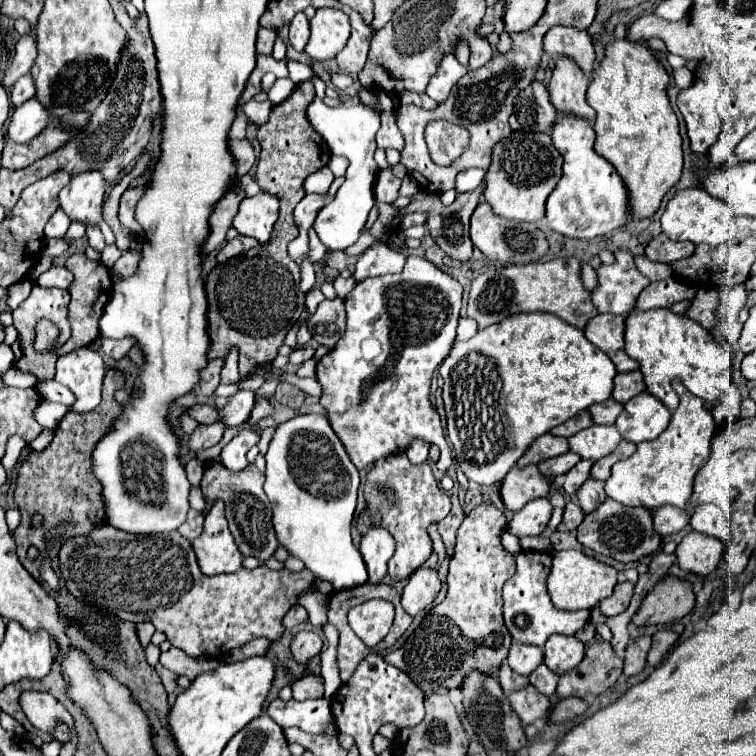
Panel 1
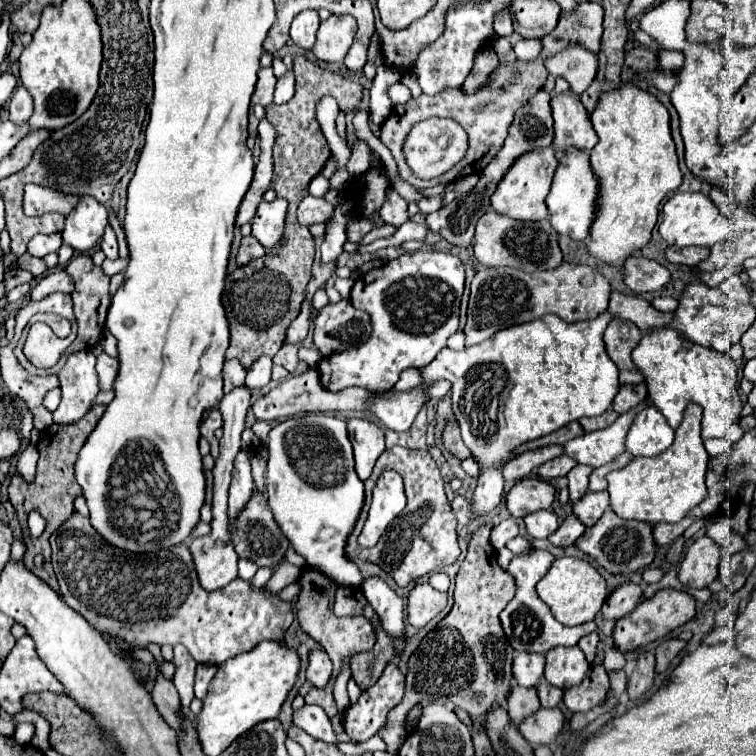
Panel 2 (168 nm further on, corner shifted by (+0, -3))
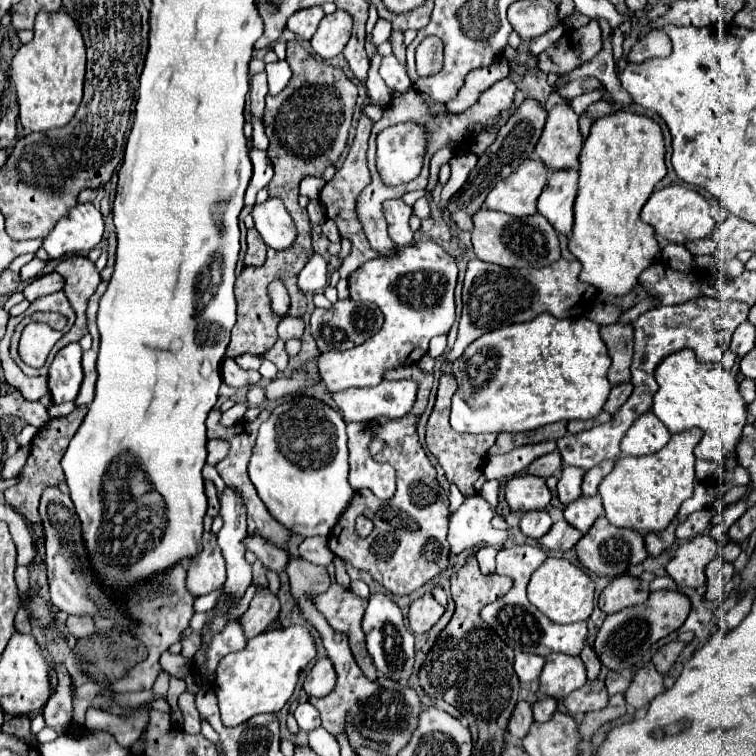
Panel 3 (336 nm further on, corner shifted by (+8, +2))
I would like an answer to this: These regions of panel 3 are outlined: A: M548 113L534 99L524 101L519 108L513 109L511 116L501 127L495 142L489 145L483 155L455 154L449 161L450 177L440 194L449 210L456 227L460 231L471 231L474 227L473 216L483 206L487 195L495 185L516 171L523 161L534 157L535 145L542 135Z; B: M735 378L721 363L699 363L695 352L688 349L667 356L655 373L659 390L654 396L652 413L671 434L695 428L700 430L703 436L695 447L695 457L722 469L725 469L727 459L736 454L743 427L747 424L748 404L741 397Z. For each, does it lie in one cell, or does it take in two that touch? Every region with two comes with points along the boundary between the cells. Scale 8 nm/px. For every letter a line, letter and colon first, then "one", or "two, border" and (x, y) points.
A: two, border (478, 156), (475, 166), (470, 171), (462, 187), (446, 204)
B: one

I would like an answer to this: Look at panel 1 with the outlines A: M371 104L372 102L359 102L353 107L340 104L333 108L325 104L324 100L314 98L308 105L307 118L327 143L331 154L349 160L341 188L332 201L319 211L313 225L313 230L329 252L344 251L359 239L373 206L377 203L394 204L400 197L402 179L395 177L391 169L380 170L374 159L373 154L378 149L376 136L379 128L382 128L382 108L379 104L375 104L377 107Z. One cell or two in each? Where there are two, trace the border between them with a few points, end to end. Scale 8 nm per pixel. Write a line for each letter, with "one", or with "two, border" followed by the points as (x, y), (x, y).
A: two, border (379, 169), (377, 178), (373, 183), (374, 199), (377, 202)

